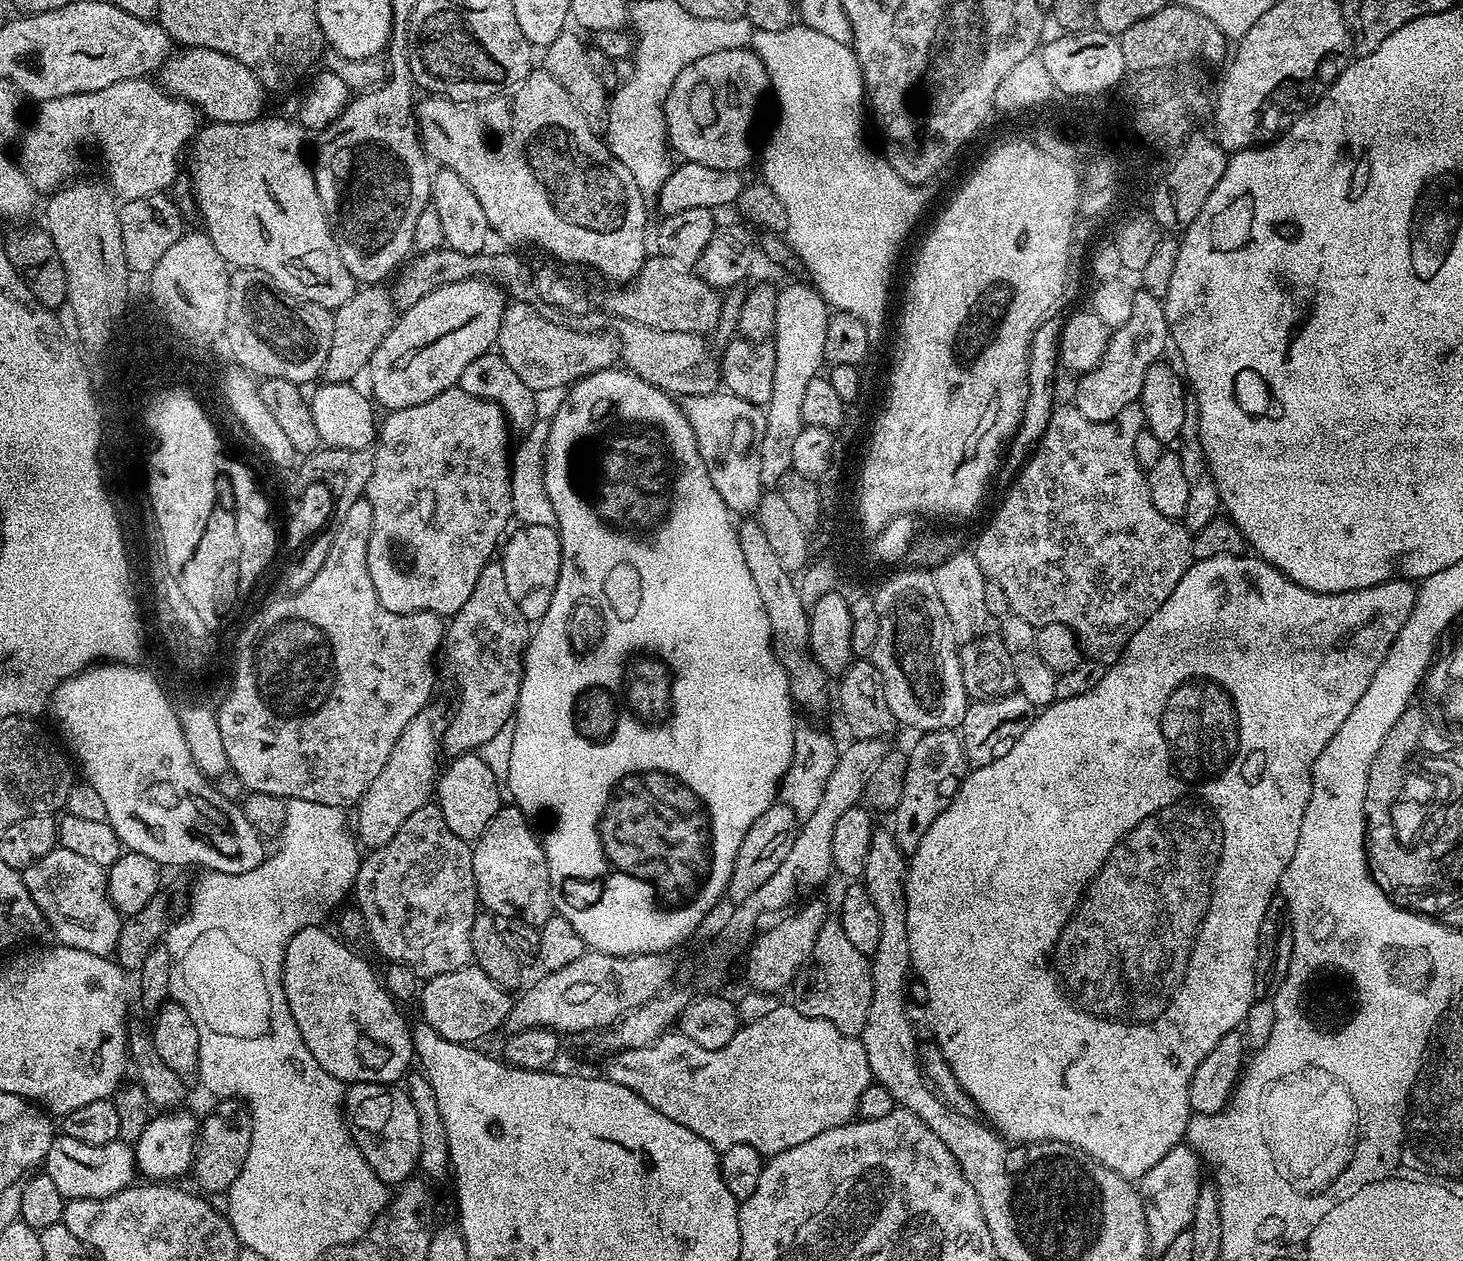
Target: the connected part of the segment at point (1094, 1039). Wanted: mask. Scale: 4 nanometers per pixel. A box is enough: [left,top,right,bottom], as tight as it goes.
[904,554,1417,1182]

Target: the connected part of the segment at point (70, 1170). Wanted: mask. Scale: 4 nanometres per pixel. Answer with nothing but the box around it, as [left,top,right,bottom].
[42,1134,138,1201]

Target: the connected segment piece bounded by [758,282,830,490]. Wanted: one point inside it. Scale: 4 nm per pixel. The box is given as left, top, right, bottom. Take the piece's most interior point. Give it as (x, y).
(801, 318)

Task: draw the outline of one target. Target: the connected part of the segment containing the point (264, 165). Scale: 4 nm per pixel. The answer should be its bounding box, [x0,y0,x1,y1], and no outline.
[190,118,358,310]

